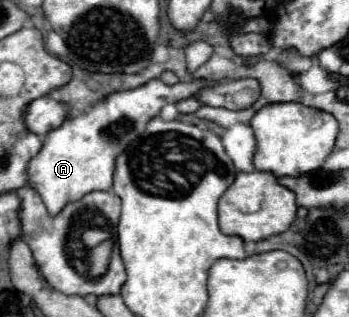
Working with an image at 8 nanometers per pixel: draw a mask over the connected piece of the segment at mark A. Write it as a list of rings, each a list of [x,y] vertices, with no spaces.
[[[154,79],[138,89],[112,93],[82,115],[68,117],[58,129],[52,129],[40,153],[28,163],[28,185],[42,197],[48,215],[58,215],[66,203],[82,199],[86,193],[110,191],[116,155],[144,133],[146,123],[156,117],[166,103],[188,99],[206,85],[210,85],[208,79],[192,79],[190,83],[176,85],[164,85],[160,79]]]

